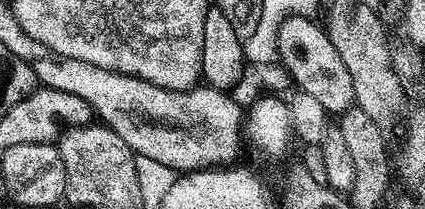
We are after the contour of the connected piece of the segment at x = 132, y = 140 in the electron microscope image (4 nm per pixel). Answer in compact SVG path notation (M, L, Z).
M42 53L32 66L37 82L44 87L60 89L73 93L76 97L84 97L91 110L100 118L105 126L111 127L116 137L124 140L134 150L135 156L143 155L166 165L175 173L208 171L211 168L229 168L234 158L242 151L244 141L244 107L233 98L233 94L218 91L215 87L199 85L189 91L173 91L160 85L152 85L134 75L121 75L108 69L100 69L100 65L88 65L86 61L75 59L59 59L49 53Z

